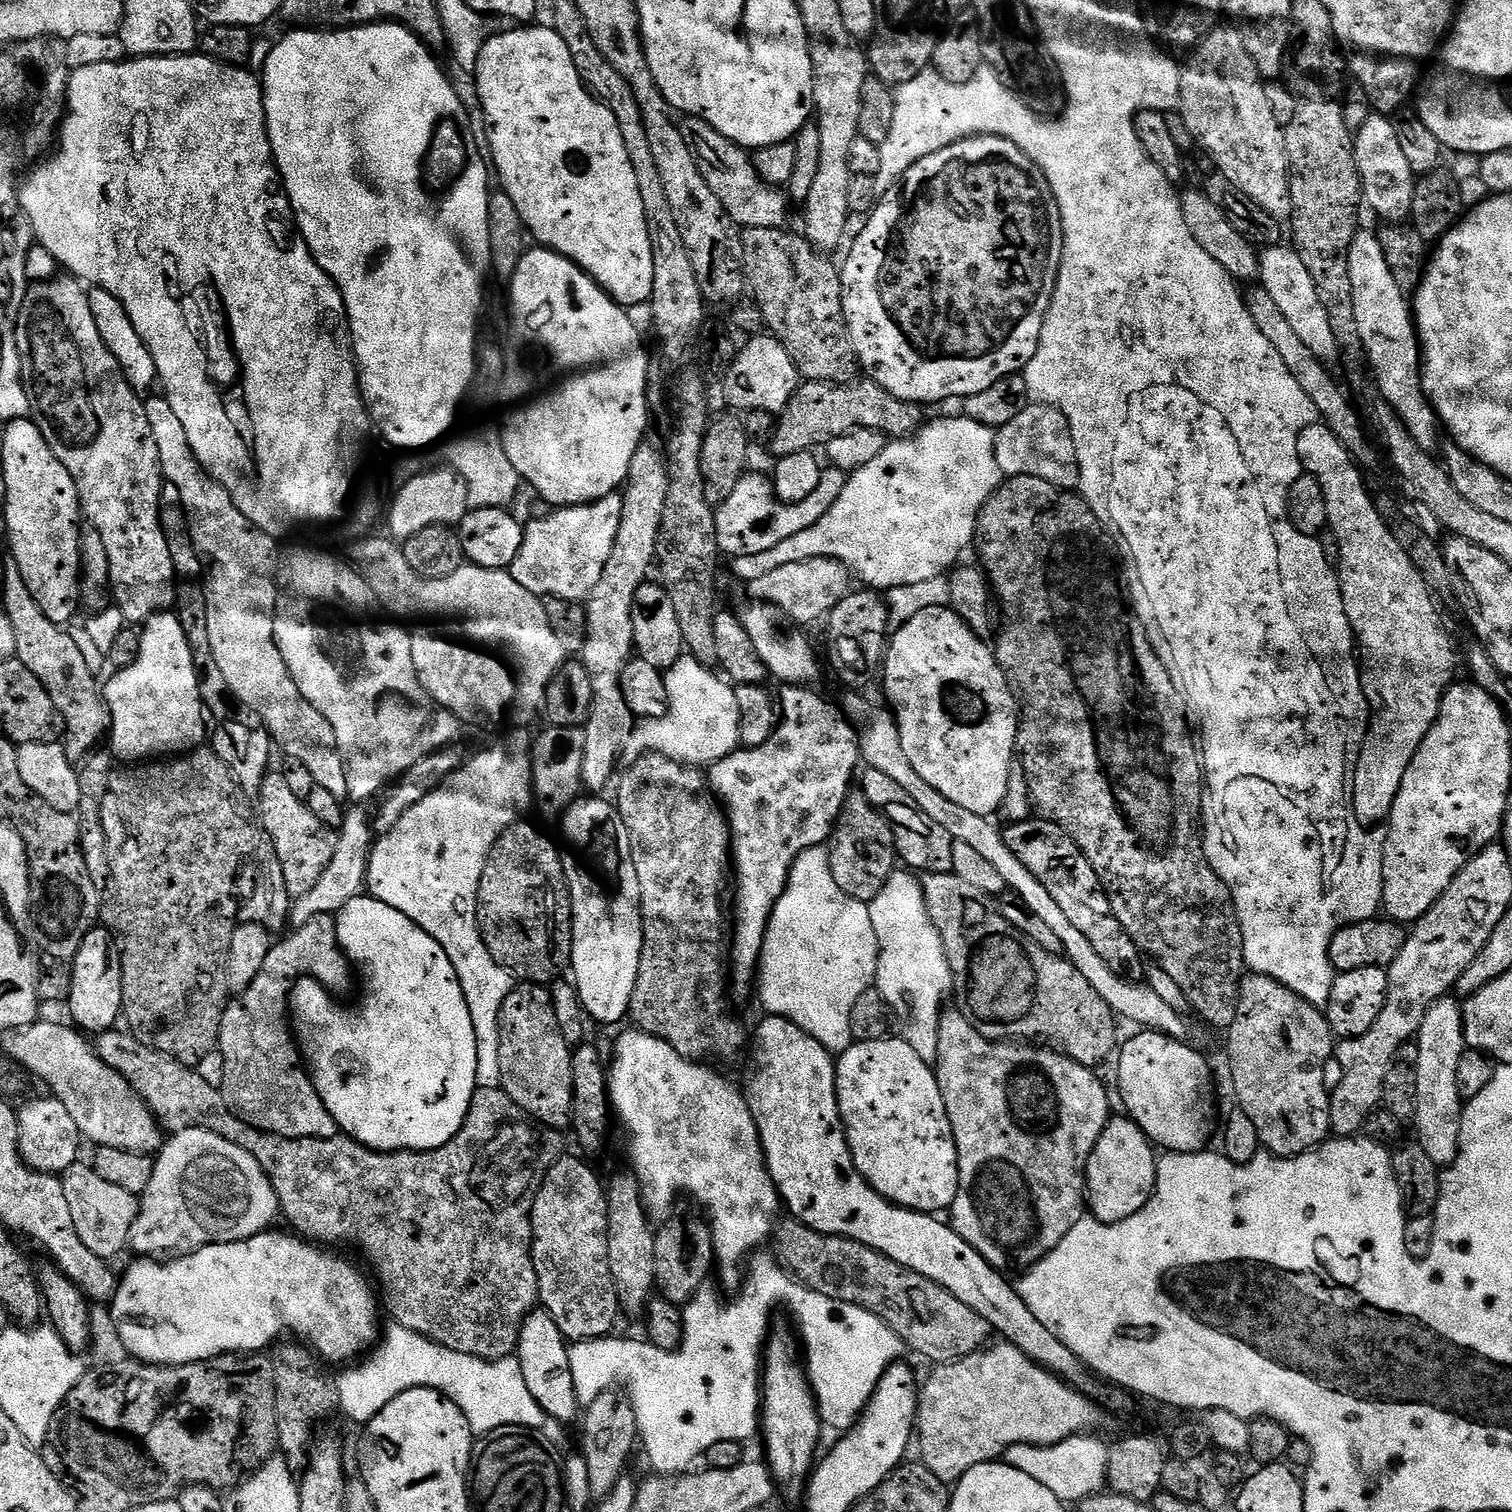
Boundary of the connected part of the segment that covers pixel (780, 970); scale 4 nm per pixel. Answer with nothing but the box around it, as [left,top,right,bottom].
[758,846,879,1052]

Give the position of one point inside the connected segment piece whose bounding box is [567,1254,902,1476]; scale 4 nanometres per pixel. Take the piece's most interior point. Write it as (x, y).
(710, 1390)

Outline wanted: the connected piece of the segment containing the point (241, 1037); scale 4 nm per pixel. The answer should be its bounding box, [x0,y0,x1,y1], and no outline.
[218,914,350,1140]

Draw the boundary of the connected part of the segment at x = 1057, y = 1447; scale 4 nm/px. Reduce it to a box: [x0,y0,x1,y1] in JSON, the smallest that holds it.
[1006,1434,1109,1502]

